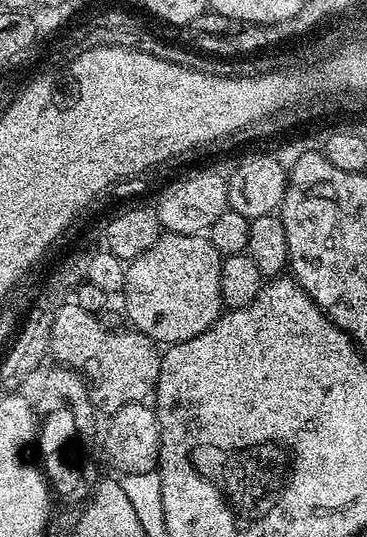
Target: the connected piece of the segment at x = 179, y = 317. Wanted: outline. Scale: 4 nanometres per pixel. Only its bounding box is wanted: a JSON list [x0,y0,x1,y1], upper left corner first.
[121,233,225,344]

